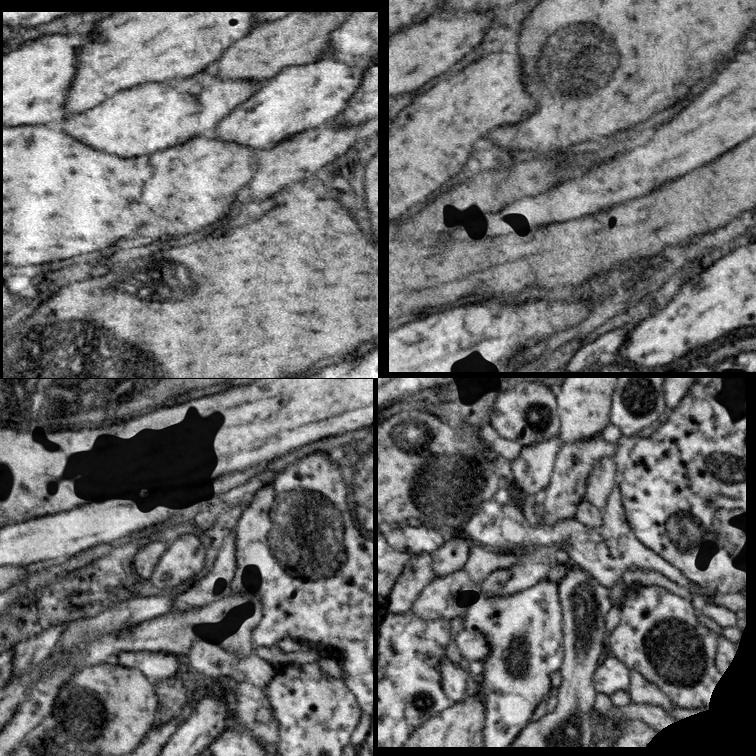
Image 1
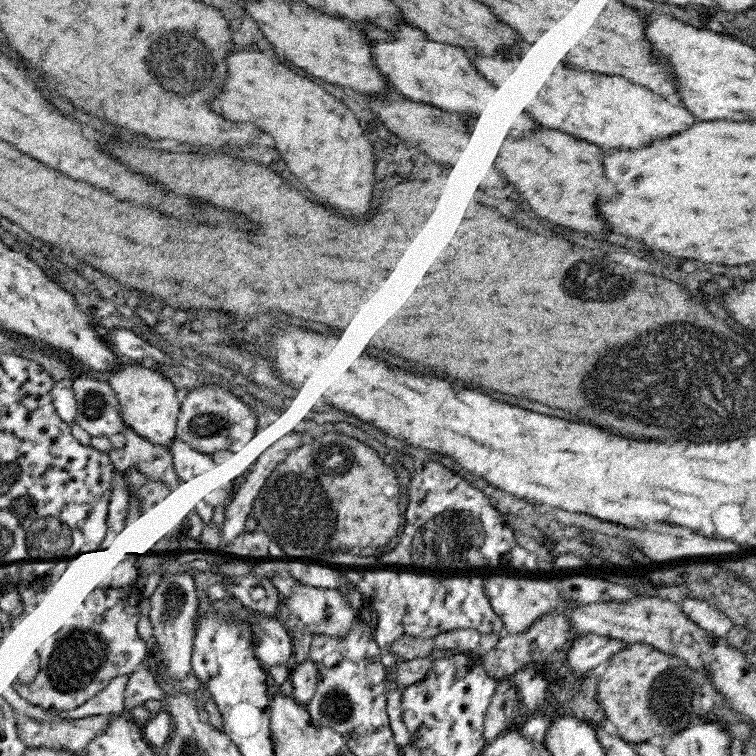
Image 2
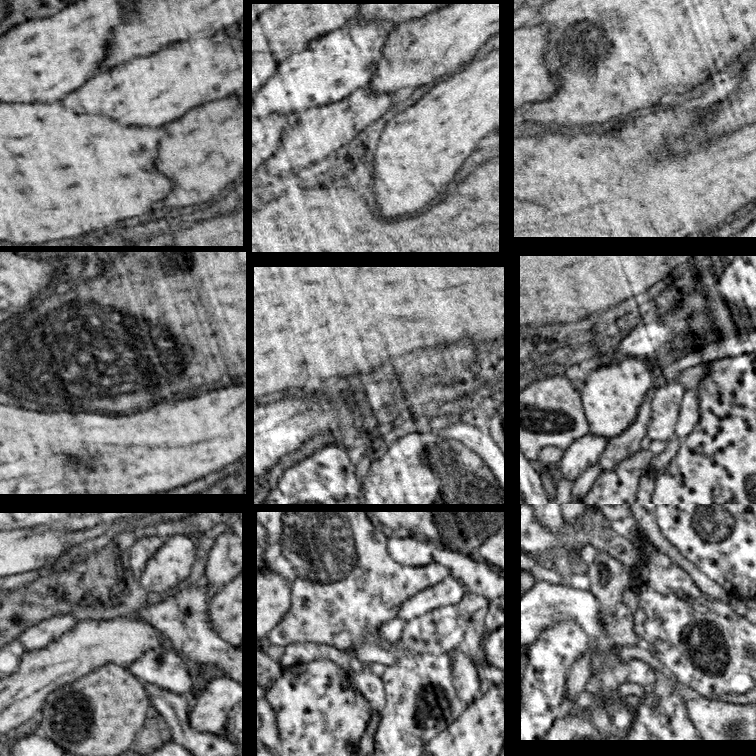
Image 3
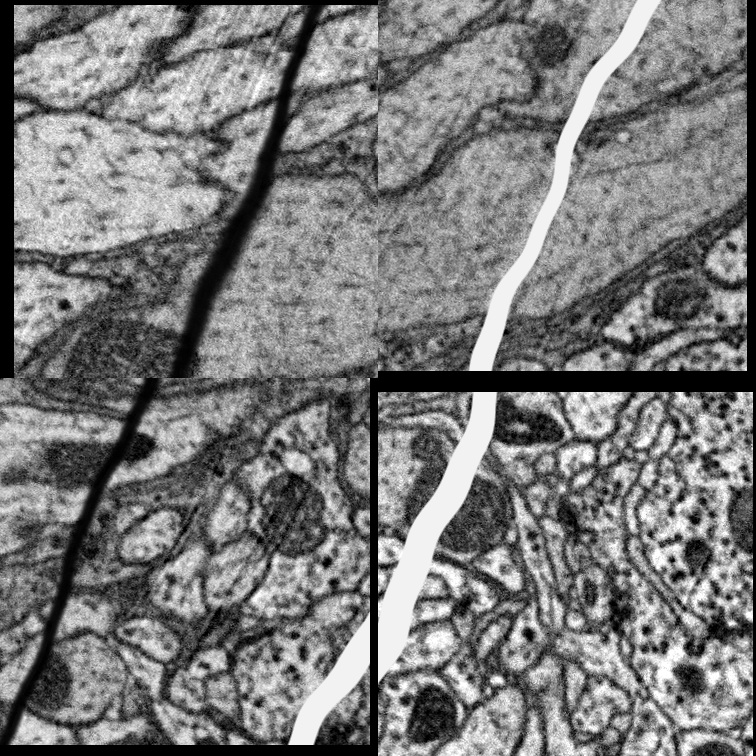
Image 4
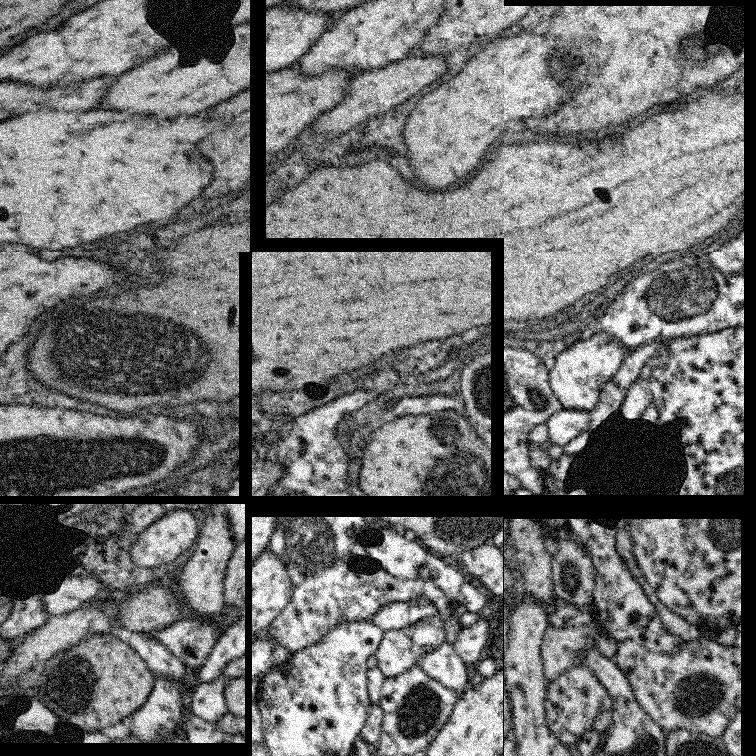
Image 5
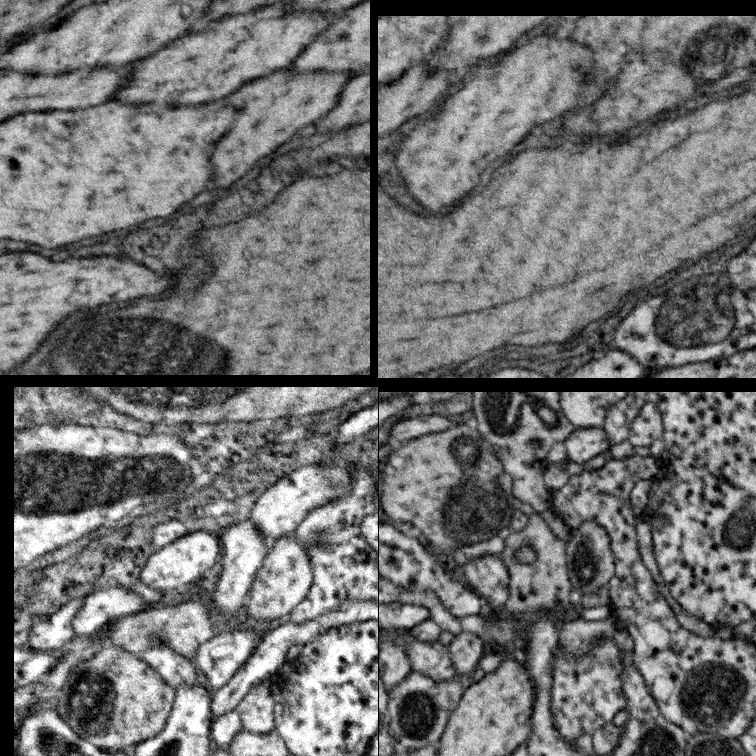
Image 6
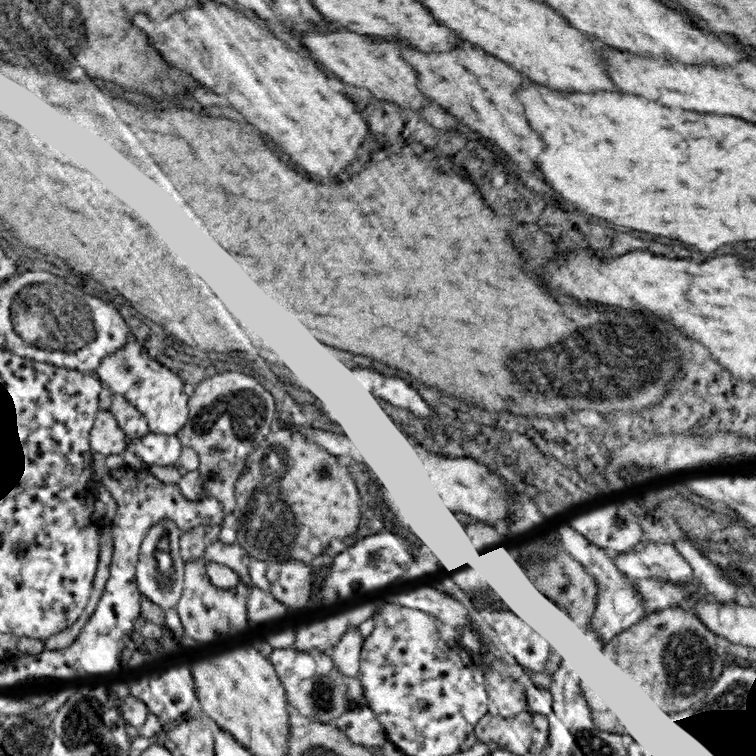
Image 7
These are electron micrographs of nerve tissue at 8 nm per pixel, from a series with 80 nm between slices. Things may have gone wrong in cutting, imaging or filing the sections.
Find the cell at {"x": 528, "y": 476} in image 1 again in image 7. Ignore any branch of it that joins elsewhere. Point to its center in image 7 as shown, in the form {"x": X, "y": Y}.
{"x": 154, "y": 450}

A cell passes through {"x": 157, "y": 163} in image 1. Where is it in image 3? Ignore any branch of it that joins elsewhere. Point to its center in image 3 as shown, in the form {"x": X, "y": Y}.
{"x": 206, "y": 149}

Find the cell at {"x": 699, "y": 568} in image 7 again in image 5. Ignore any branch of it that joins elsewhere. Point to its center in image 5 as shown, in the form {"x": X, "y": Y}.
{"x": 28, "y": 612}

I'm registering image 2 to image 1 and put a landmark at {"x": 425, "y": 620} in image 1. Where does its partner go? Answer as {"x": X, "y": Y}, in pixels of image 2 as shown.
{"x": 328, "y": 626}

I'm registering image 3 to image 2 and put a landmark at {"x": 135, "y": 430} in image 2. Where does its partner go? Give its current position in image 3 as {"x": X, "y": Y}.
{"x": 626, "y": 433}

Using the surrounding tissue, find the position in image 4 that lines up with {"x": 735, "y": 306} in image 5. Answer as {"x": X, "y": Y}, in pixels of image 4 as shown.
{"x": 738, "y": 308}

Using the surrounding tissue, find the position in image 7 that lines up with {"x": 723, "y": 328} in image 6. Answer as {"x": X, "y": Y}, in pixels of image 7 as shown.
{"x": 25, "y": 331}

